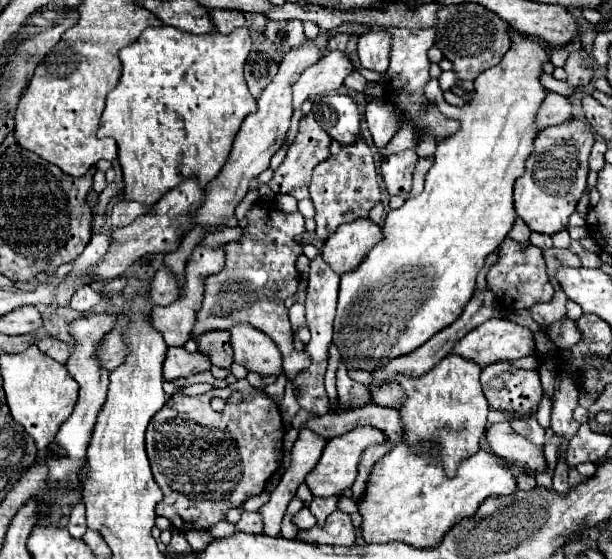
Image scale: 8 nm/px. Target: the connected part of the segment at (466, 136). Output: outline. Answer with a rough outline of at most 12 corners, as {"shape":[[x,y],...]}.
{"shape":[[516,38],[454,108],[424,192],[340,280],[376,370],[450,326],[516,220],[548,50]]}

